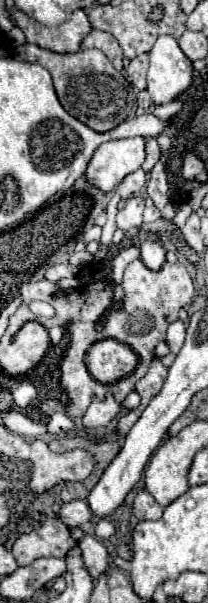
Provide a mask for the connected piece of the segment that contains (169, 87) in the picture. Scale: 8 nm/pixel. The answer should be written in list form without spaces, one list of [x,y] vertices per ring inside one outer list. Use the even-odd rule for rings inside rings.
[[[160,35],[150,51],[148,93],[156,105],[174,101],[192,81],[192,63],[184,57],[178,41],[170,35]]]

